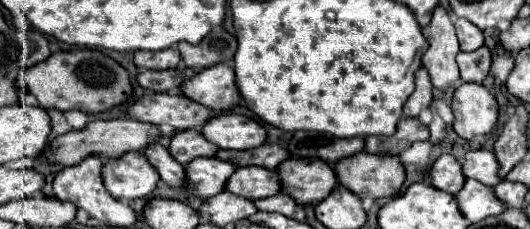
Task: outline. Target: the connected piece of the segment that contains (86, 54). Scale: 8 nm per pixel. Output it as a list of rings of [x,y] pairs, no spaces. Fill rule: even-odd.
[[[76,49],[68,53],[54,53],[46,61],[28,67],[18,77],[20,91],[26,91],[38,99],[44,109],[56,107],[60,111],[80,109],[84,113],[100,113],[126,101],[132,93],[128,71],[114,59],[96,49]]]

